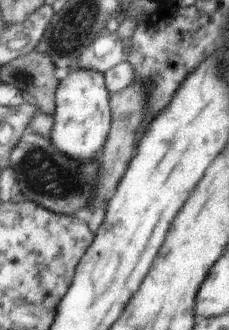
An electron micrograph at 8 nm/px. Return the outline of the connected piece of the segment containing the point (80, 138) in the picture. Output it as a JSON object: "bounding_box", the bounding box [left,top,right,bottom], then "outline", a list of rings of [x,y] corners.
{"bounding_box":[51,70,109,162],"outline":[[[71,70],[55,90],[55,110],[53,110],[53,128],[51,144],[65,156],[79,162],[93,162],[101,142],[109,132],[109,102],[107,90],[103,86],[103,72],[97,70]]]}

